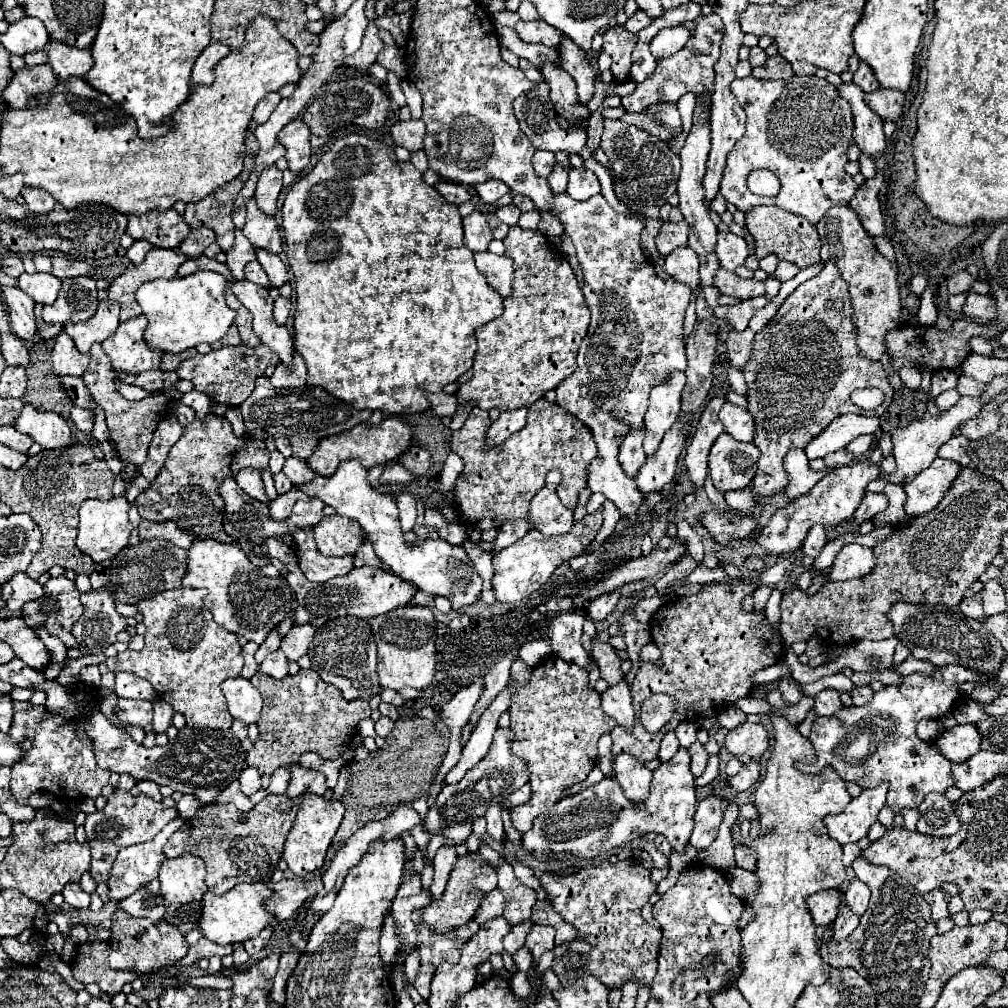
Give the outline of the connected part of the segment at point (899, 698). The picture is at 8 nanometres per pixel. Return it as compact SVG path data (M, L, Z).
M949 664L949 666L939 668L933 678L925 678L923 674L911 674L911 676L903 678L901 686L885 686L883 690L875 692L871 702L863 708L849 706L849 708L841 708L839 714L821 716L813 722L813 728L809 734L809 740L817 754L817 762L809 764L809 766L805 766L805 764L797 764L797 766L803 772L811 772L811 774L821 772L825 766L831 766L845 782L855 782L861 788L875 788L881 782L889 782L887 806L891 806L895 810L895 814L899 814L903 808L915 808L923 802L925 794L943 792L945 788L953 786L951 762L947 762L947 758L943 758L939 754L939 750L935 750L933 744L925 744L915 734L915 728L917 728L919 720L923 720L923 718L941 718L949 712L951 704L957 700L959 682L977 682L977 680L981 680L979 674L975 674L963 666Z

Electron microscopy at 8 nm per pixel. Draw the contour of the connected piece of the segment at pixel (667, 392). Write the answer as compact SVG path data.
M673 372L663 384L659 384L651 390L649 408L645 414L647 434L645 434L645 442L643 442L643 450L647 456L655 454L665 432L675 424L675 420L681 412L683 386L685 386L685 374Z

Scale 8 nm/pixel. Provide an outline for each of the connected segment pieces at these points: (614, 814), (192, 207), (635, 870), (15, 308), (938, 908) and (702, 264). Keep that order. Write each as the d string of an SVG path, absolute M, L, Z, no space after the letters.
M679 746L675 756L669 762L661 762L661 766L653 772L651 794L643 806L633 806L623 796L623 790L615 778L605 778L575 796L563 798L563 802L557 802L551 812L537 816L533 828L523 834L523 846L537 858L547 858L551 854L577 854L577 858L581 858L579 862L585 862L601 852L657 832L669 840L675 852L683 854L689 844L697 806L693 780L695 776L689 770L689 750Z
M251 130L245 132L245 148L247 148L247 156L245 156L243 172L235 180L219 186L219 190L211 192L207 198L203 198L195 204L187 204L185 214L183 214L185 222L191 228L199 228L199 226L211 228L215 232L215 242L221 246L223 252L227 252L233 246L231 214L233 214L235 196L239 194L241 186L245 184L249 172L255 166L255 154L257 154L259 144L255 142L255 136Z
M633 858L619 860L615 864L603 860L599 864L577 868L569 874L535 872L535 878L547 892L547 900L565 918L565 922L577 928L577 938L591 946L591 950L583 954L583 966L567 966L569 982L575 982L581 974L593 974L609 990L623 988L629 980L633 980L639 988L651 986L657 974L657 956L663 932L641 918L643 904L649 902L649 896L657 890L649 876L651 870L643 868Z
M1 286L1 294L9 308L7 312L9 312L9 322L13 332L27 342L41 342L35 332L37 328L35 328L35 316L33 316L33 308L35 308L33 298L27 296L17 286Z
M931 890L931 892L927 892L925 896L925 902L931 906L931 910L933 910L933 918L935 918L935 924L939 922L939 920L943 920L943 918L947 918L949 916L949 912L947 912L947 894L945 892L941 892L941 890Z
M699 94L697 102L695 102L695 110L693 110L693 126L687 134L685 146L679 150L679 158L681 158L681 176L677 182L677 194L679 194L679 210L683 212L687 224L689 224L689 246L699 254L699 280L701 284L711 286L713 284L713 276L719 270L719 260L713 252L715 242L717 242L717 226L711 222L709 218L709 210L703 206L703 174L705 174L705 162L707 162L707 154L709 154L709 134L711 134L711 126L709 126L709 100L711 94Z

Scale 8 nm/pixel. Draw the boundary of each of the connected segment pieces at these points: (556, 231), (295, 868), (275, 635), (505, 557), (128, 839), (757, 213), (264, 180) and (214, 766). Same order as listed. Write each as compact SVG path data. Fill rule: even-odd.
M539 212L539 214L541 214L539 230L547 238L557 238L559 234L563 234L563 222L559 222L559 218L555 218L555 214L551 214L551 212Z
M305 792L301 796L301 806L299 806L299 812L295 818L295 826L289 832L289 836L285 840L285 850L283 850L283 858L295 876L307 876L309 872L323 866L325 852L343 820L343 812L345 812L345 808L339 800L327 800L323 796L309 794L309 792Z
M271 630L271 636L269 638L265 638L265 642L259 646L259 650L257 650L257 664L267 656L267 652L273 652L275 648L277 648L277 640L281 640L281 636L279 636L279 630Z
M597 510L589 516L585 516L583 520L575 522L567 534L545 538L539 530L529 530L521 540L503 548L499 552L499 556L497 554L493 556L495 574L493 574L491 582L493 582L495 598L505 604L517 604L517 602L529 598L535 590L539 590L539 586L543 586L549 580L553 570L559 568L559 564L563 564L565 560L569 560L577 554L583 554L587 550L589 542L593 542L593 538L597 536L601 524L603 524L603 516L601 516L601 510Z
M121 790L113 792L111 798L107 800L107 806L103 810L97 810L95 814L89 814L85 820L87 842L89 842L91 854L93 854L93 860L91 860L93 880L97 884L107 882L111 866L121 848L153 840L173 818L177 818L177 808L167 808L161 802L155 802L145 794L131 796L129 792L121 792Z
M757 206L751 212L747 212L745 218L747 218L747 230L755 238L755 244L757 244L755 256L759 260L771 252L775 252L781 260L797 264L799 268L805 268L819 260L819 248L821 248L819 236L817 236L815 226L811 226L805 218L789 214L775 206Z
M275 166L265 168L259 182L257 182L255 202L257 202L259 210L265 212L267 216L275 216L275 212L277 212L277 196L281 192L281 188L283 188L281 172Z
M99 712L93 714L91 724L87 728L87 734L93 738L95 742L95 758L97 764L101 768L109 768L111 772L117 774L129 774L133 776L137 782L139 780L151 780L155 784L165 784L171 790L179 790L183 794L195 794L199 800L203 802L211 802L215 798L215 794L229 786L233 780L239 778L241 770L245 768L245 752L241 750L241 742L229 732L229 730L211 730L211 728L189 728L185 726L183 730L179 730L175 740L169 740L169 746L153 746L153 748L143 748L139 744L135 744L131 740L131 736L123 734L123 730L117 730L115 726L109 724L109 720Z

